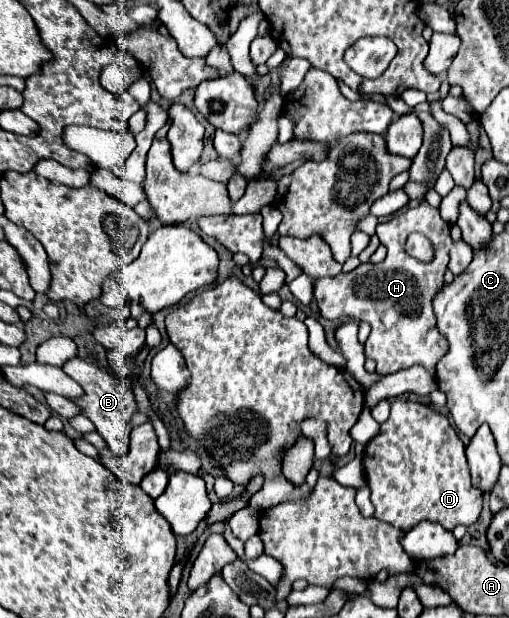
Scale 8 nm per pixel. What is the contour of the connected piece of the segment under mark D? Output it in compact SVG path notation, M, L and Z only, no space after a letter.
M392 400L390 418L380 426L380 432L366 444L362 456L364 472L368 488L372 490L372 504L374 504L374 518L386 524L392 524L400 530L410 530L414 524L428 520L438 522L446 530L454 530L454 526L464 524L470 526L478 520L482 510L482 492L472 488L468 464L464 456L464 444L458 438L456 430L450 426L448 418L434 412L428 406L408 400Z

